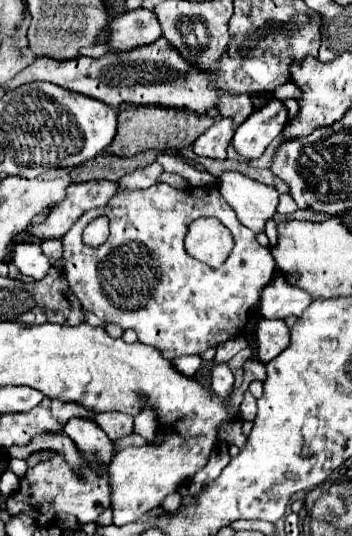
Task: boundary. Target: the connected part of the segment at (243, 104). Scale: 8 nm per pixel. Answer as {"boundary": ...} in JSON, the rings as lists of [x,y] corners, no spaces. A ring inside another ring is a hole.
{"boundary":[[[246,94],[244,96],[224,96],[224,100],[220,100],[216,106],[220,108],[222,116],[228,116],[236,122],[234,126],[240,126],[252,114],[252,102],[250,102],[250,96]]]}

